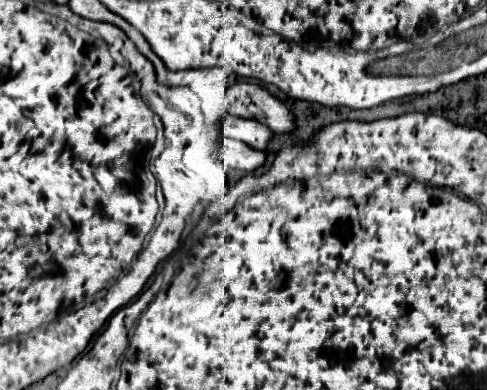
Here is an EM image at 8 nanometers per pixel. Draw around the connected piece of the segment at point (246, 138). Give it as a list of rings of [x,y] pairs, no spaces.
[[[224,114],[224,118],[222,118],[222,134],[228,136],[228,138],[234,138],[234,140],[240,140],[244,144],[250,144],[252,148],[266,150],[268,140],[272,136],[272,130],[266,128],[264,124],[260,124],[258,120]]]

